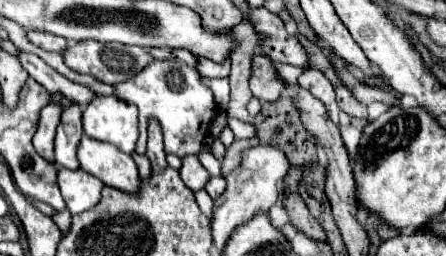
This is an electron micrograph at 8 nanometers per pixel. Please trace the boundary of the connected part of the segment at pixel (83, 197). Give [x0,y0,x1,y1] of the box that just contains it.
[58,167,104,215]

